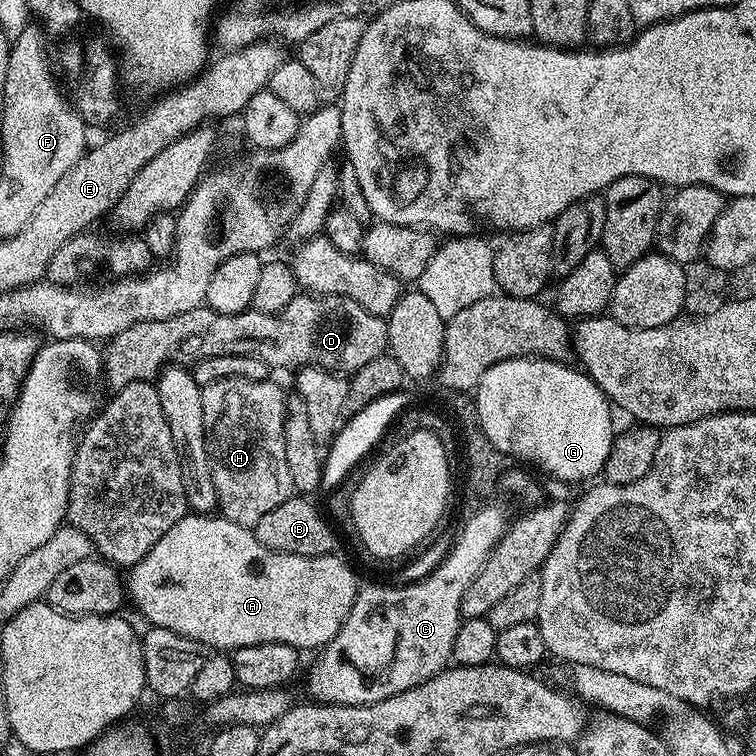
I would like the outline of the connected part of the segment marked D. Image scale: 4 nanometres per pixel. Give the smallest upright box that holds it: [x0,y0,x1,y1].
[102,294,387,390]

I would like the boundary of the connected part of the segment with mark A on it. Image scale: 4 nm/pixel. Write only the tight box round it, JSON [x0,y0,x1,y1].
[126,514,358,650]

